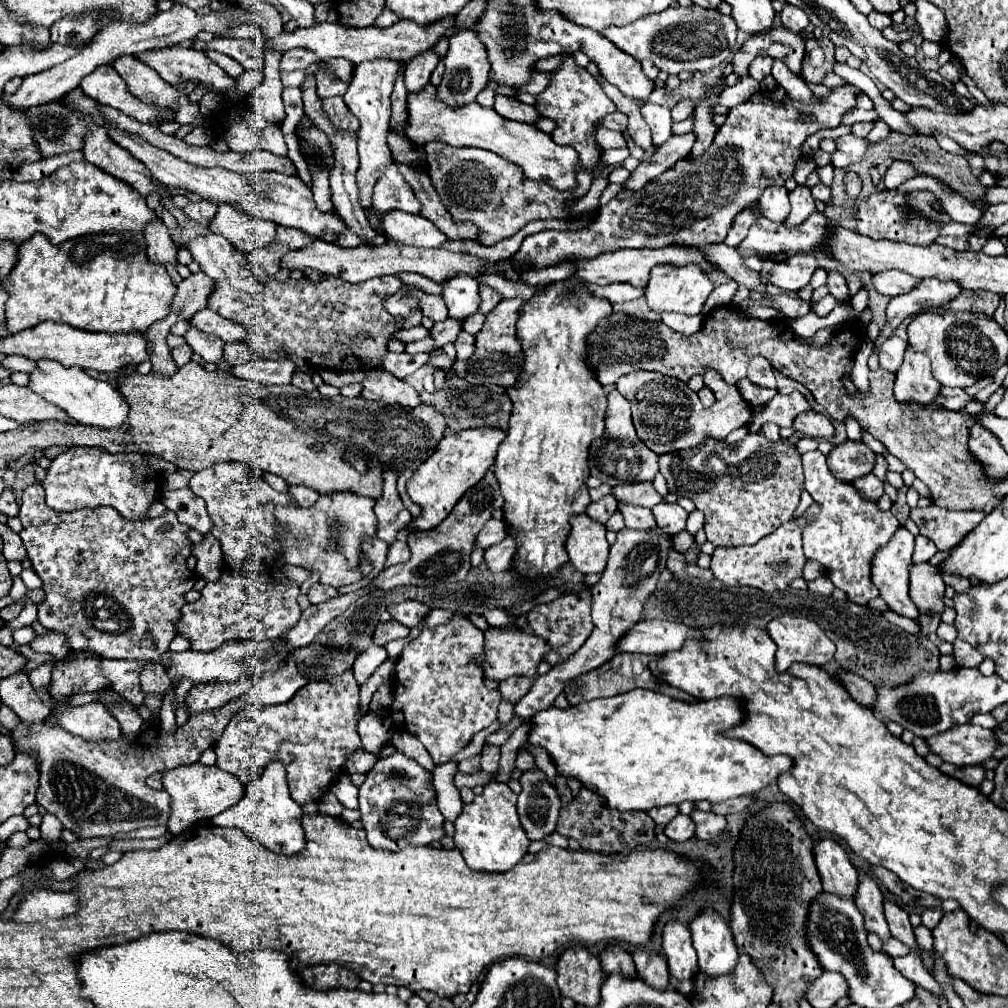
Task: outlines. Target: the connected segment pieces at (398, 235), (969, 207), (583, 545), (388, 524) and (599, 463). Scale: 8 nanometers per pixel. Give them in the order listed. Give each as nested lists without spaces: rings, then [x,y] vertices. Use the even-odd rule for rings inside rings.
[[[399,210],[385,214],[383,228],[389,242],[439,248],[447,240],[447,236],[441,230],[437,230],[433,222],[427,222],[427,218]]]
[[[915,176],[907,182],[903,182],[897,189],[898,192],[907,192],[913,190],[925,190],[931,192],[943,206],[943,210],[949,214],[951,220],[963,222],[963,224],[977,224],[981,214],[979,208],[973,206],[965,196],[961,196],[955,190],[947,190],[945,182],[935,180],[933,176]]]
[[[587,514],[571,516],[571,534],[565,542],[569,562],[583,574],[603,572],[609,556],[605,526],[587,518]]]
[[[397,470],[383,472],[383,494],[381,498],[377,498],[377,504],[375,504],[375,516],[379,520],[377,538],[389,544],[407,526],[407,522],[411,522],[411,514],[403,506],[397,492],[397,478],[399,478]]]
[[[611,390],[607,394],[607,410],[605,410],[605,434],[603,438],[591,442],[589,450],[589,472],[597,476],[601,482],[609,486],[631,484],[631,482],[651,482],[659,472],[657,454],[651,452],[635,434],[631,422],[631,404],[617,392]]]

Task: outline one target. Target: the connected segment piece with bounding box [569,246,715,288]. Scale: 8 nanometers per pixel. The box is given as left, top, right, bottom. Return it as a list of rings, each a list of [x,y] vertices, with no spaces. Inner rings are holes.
[[[667,246],[667,248],[639,248],[639,250],[615,250],[607,254],[599,254],[599,258],[569,258],[569,262],[575,264],[575,278],[593,282],[593,284],[611,284],[611,282],[629,282],[631,286],[641,286],[645,288],[645,282],[649,278],[649,270],[657,264],[675,264],[675,266],[685,266],[685,264],[699,264],[705,272],[715,270],[699,250],[683,250],[681,246]]]

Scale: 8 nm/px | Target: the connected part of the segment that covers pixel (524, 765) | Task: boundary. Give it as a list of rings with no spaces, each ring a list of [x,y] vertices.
[[[519,752],[517,754],[517,768],[521,772],[527,772],[527,770],[535,770],[535,760],[529,752]]]

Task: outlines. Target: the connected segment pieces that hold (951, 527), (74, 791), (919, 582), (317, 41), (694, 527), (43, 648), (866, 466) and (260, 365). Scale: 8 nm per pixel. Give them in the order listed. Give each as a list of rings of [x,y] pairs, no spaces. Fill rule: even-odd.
[[[935,504],[911,510],[911,520],[919,526],[919,534],[933,540],[937,550],[955,548],[983,518],[985,512],[953,512]]]
[[[243,694],[239,698],[233,698],[219,710],[203,710],[189,714],[189,720],[183,726],[177,726],[175,732],[165,732],[163,728],[143,724],[139,732],[129,736],[121,734],[121,738],[115,742],[87,742],[85,738],[79,738],[59,726],[49,726],[45,722],[43,724],[19,722],[17,728],[11,730],[11,740],[17,752],[27,752],[37,760],[39,766],[37,804],[43,806],[49,814],[55,814],[61,820],[63,828],[75,832],[79,838],[101,838],[101,836],[113,836],[117,832],[137,830],[143,826],[167,826],[167,818],[171,814],[171,802],[169,802],[171,798],[167,792],[151,790],[145,784],[145,778],[153,772],[163,772],[163,768],[169,766],[197,762],[201,752],[211,748],[221,738],[223,728],[229,724],[229,718],[233,718],[237,710],[243,710],[251,704],[255,704],[255,698]]]
[[[925,562],[925,564],[911,564],[909,566],[909,594],[915,606],[919,608],[921,614],[933,612],[941,614],[943,612],[943,590],[945,584],[941,580],[939,568]]]
[[[447,18],[447,22],[435,22],[435,26],[415,26],[415,22],[395,22],[389,28],[345,28],[341,24],[315,24],[309,28],[297,28],[295,32],[281,32],[277,38],[265,38],[263,50],[279,50],[281,54],[291,48],[305,48],[317,58],[347,58],[353,64],[375,60],[375,58],[393,58],[393,60],[411,60],[413,56],[429,50],[439,38],[451,36],[455,32],[455,18]]]
[[[699,510],[689,512],[689,518],[687,518],[687,532],[695,536],[697,530],[701,530],[701,528],[703,528],[703,512],[699,512]]]
[[[47,630],[45,634],[39,634],[35,640],[29,642],[29,646],[31,646],[31,650],[35,650],[35,652],[53,656],[53,660],[65,658],[65,656],[71,652],[65,634],[61,634],[61,632],[57,632],[57,630],[55,630],[55,632],[53,632],[53,630]]]
[[[847,440],[845,444],[833,448],[833,452],[827,456],[827,464],[835,478],[843,482],[853,482],[855,478],[865,476],[873,470],[875,454],[867,444]]]
[[[257,354],[249,362],[233,368],[233,376],[255,380],[265,386],[291,384],[293,372],[295,372],[295,364],[289,358],[273,360],[273,358],[263,358]]]

